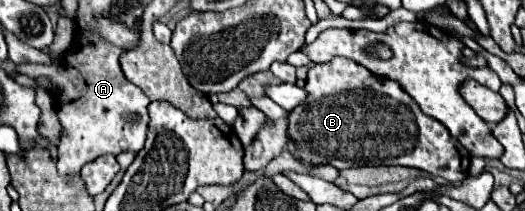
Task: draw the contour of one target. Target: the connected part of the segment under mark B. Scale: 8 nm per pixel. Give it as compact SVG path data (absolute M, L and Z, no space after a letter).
M334 57L328 63L312 65L306 79L306 103L290 113L288 137L298 139L298 155L306 155L310 163L330 163L338 169L360 167L360 165L406 165L418 167L432 175L444 177L446 181L462 181L468 175L470 155L458 145L458 141L446 131L440 121L434 117L422 115L422 109L414 99L398 85L394 79L384 79L368 71L364 65Z

